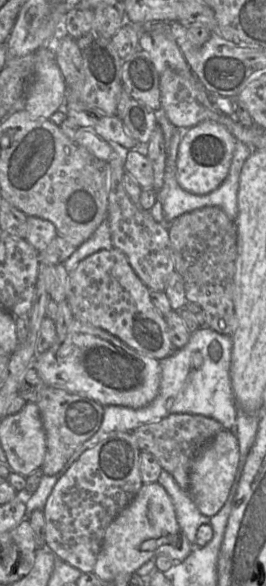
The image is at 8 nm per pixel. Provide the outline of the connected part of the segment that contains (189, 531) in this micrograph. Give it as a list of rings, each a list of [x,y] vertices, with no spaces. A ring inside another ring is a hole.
[[[165,470],[161,471],[157,483],[166,490],[171,498],[177,522],[192,548],[200,548],[196,545],[197,529],[202,524],[210,524],[210,517],[203,515],[198,510],[189,493],[183,491],[171,474]]]

